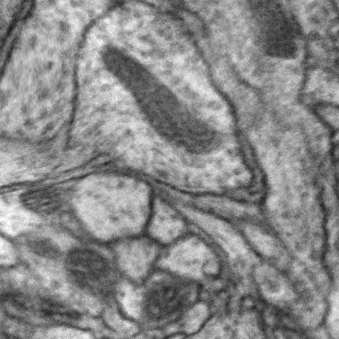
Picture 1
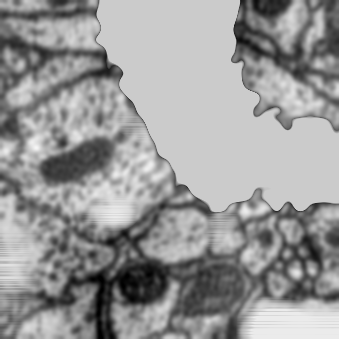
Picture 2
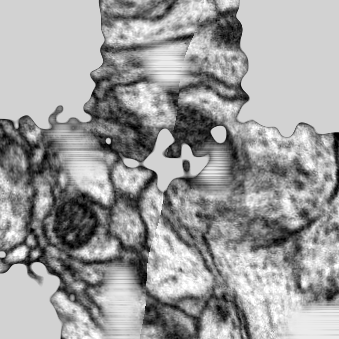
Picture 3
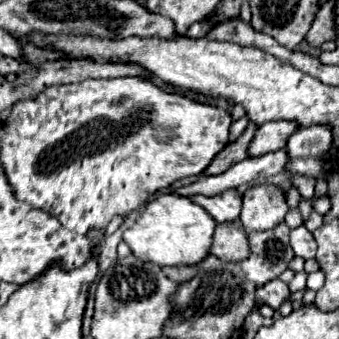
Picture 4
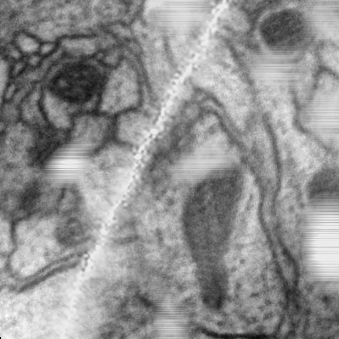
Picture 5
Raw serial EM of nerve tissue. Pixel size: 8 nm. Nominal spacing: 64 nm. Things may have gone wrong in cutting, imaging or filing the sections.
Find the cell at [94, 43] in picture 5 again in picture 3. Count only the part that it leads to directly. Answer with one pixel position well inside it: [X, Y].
[43, 198]

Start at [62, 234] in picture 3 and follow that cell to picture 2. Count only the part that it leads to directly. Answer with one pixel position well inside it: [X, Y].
[264, 239]

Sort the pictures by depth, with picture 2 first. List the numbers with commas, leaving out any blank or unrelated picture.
2, 4, 1, 5, 3

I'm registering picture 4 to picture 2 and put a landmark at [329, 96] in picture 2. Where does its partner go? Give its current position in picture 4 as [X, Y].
[333, 84]

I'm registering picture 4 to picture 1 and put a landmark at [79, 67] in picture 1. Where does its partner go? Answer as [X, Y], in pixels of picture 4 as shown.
[33, 201]

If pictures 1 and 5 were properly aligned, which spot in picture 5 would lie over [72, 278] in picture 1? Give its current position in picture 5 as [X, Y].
[27, 159]

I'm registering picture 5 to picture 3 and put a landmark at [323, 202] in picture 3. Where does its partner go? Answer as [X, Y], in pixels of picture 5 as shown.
[196, 323]

